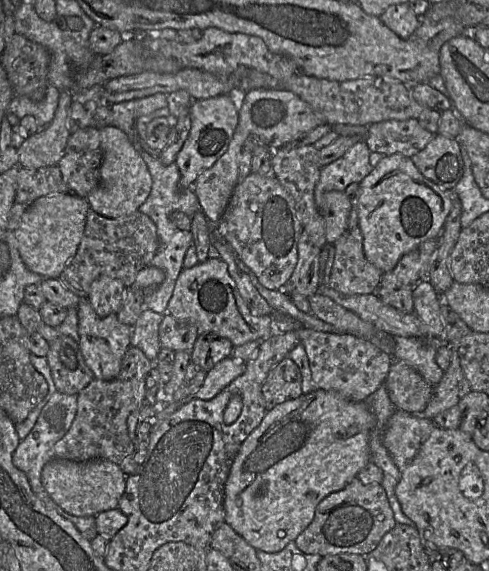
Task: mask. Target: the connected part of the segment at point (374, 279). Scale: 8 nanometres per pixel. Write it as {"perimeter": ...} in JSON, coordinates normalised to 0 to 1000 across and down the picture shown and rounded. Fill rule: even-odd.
{"perimeter":[[[730,396],[710,403],[681,429],[685,452],[677,471],[673,501],[708,518],[769,515],[783,476],[748,454],[736,399]]]}

